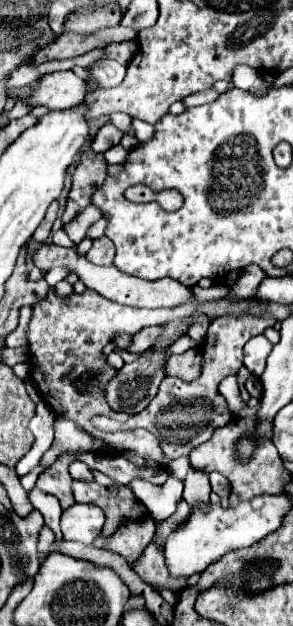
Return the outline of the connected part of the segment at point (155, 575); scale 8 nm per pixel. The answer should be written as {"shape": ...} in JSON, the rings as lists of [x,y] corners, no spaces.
{"shape":[[[152,540],[152,544],[146,546],[142,556],[132,564],[132,570],[152,588],[168,588],[172,592],[182,592],[188,588],[188,578],[172,578],[168,574],[166,562],[164,562],[164,550],[158,548]]]}

